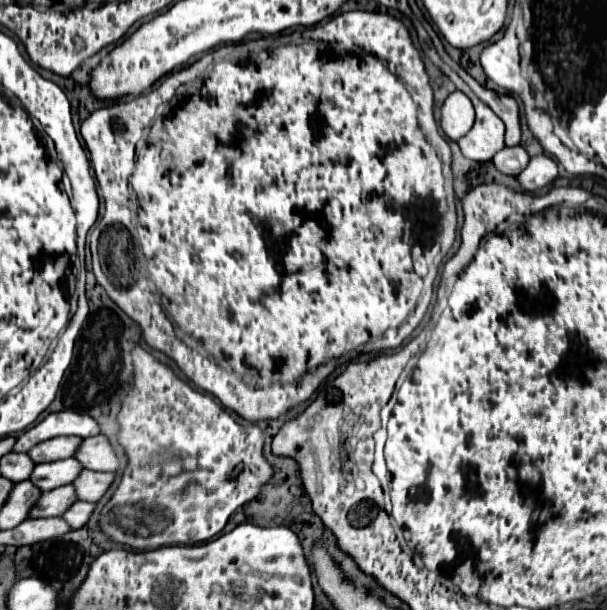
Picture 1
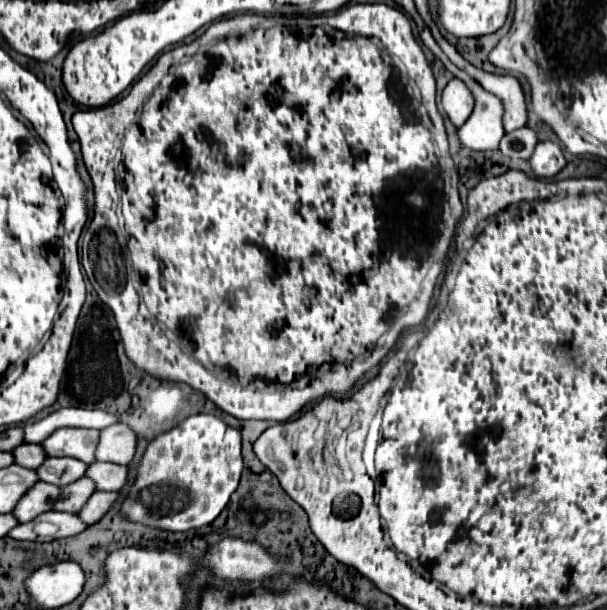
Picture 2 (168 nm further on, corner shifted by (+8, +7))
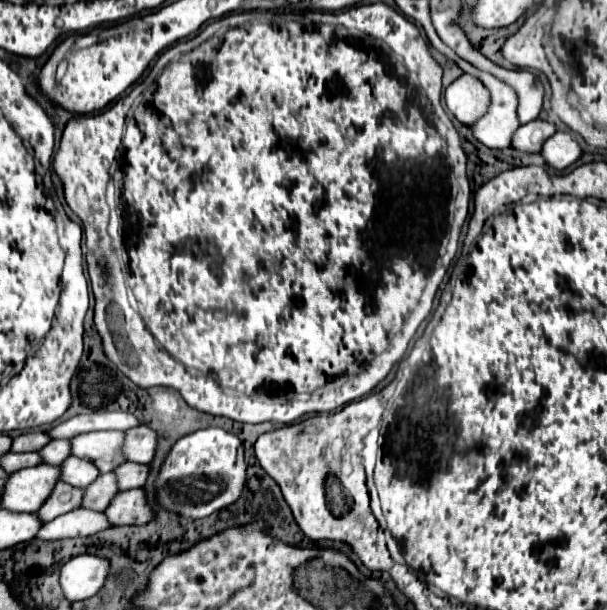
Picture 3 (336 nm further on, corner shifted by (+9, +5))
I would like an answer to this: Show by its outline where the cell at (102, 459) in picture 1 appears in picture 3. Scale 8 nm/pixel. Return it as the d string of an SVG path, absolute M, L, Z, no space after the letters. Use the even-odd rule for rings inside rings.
M140 425L126 431L126 445L122 451L126 453L128 461L152 463L156 455L156 447L158 447L156 431L152 431L148 425Z

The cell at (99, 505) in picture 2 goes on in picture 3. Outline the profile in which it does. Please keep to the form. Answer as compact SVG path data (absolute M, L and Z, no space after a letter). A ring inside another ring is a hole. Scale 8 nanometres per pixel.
M144 489L120 491L106 509L106 517L114 525L146 525L154 519L154 509L146 499Z

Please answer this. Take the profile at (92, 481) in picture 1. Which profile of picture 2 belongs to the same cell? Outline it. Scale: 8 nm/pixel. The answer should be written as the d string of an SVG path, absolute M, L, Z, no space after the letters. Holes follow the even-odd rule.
M91 463L85 477L95 483L97 491L119 491L127 479L127 467L115 463Z

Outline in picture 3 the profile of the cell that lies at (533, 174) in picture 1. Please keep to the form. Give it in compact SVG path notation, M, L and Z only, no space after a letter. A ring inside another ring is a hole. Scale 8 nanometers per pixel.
M556 131L542 147L542 155L554 169L566 169L582 157L580 143L566 131Z

